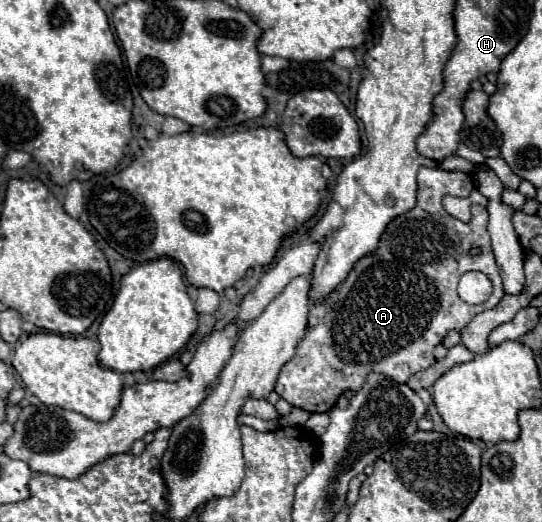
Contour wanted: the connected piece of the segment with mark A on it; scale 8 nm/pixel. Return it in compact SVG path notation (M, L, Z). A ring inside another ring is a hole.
M420 167L416 207L396 217L386 227L380 239L380 247L374 253L362 257L350 271L348 279L322 303L322 317L318 319L318 325L316 307L310 309L310 323L306 327L306 335L296 345L296 355L282 367L278 375L274 391L282 399L286 399L292 407L300 407L308 413L328 413L344 391L358 391L370 371L378 371L398 383L406 383L414 373L428 369L436 361L434 347L442 343L448 331L464 329L476 313L492 309L500 302L505 292L486 229L488 211L482 205L472 205L472 219L470 223L463 223L448 215L442 207L444 195L470 197L474 187L474 175L470 173L444 171L438 167ZM472 247L478 247L480 253L470 255ZM466 271L482 271L488 275L493 286L490 305L488 301L482 305L468 305L458 297L456 285Z

